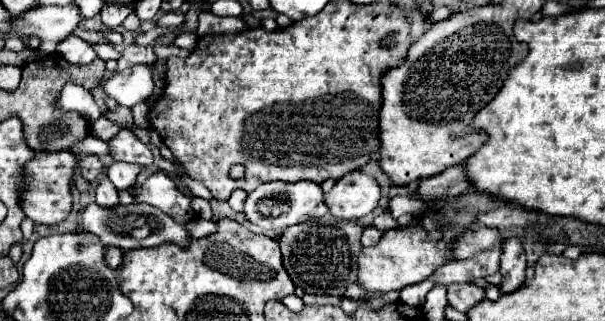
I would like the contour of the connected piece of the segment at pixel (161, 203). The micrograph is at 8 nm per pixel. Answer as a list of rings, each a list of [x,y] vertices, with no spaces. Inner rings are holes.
[[[163,172],[149,176],[145,184],[135,182],[131,186],[131,194],[133,194],[135,202],[151,204],[173,218],[179,218],[179,216],[185,216],[191,212],[191,200]]]

